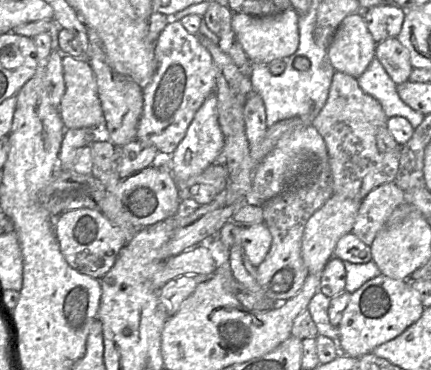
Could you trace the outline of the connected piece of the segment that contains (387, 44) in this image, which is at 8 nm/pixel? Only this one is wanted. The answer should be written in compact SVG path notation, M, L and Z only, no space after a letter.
M396 37L378 42L375 48L375 57L395 84L409 80L413 69L409 52Z

